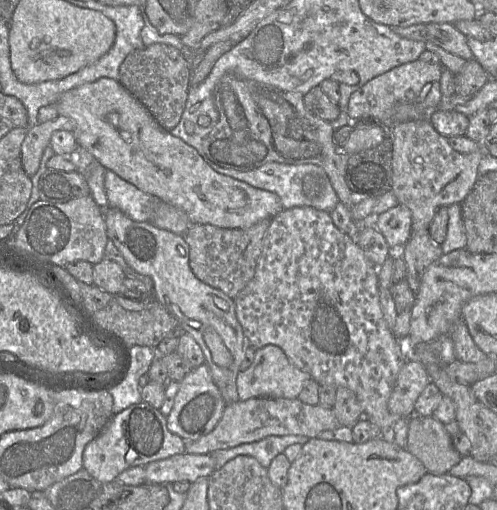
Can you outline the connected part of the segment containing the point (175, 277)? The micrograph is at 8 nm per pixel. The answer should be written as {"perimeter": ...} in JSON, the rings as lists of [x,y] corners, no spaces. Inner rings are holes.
{"perimeter":[[[114,207],[103,210],[108,238],[113,241],[126,262],[135,271],[152,279],[154,298],[178,320],[184,332],[190,334],[198,343],[205,363],[210,367],[213,381],[221,391],[227,405],[239,401],[237,375],[248,344],[236,316],[234,300],[194,275],[189,265],[189,245],[181,234],[160,229],[151,222],[134,221]],[[207,327],[215,329],[230,351],[233,362],[229,367],[220,367],[213,361],[203,338]]]}

